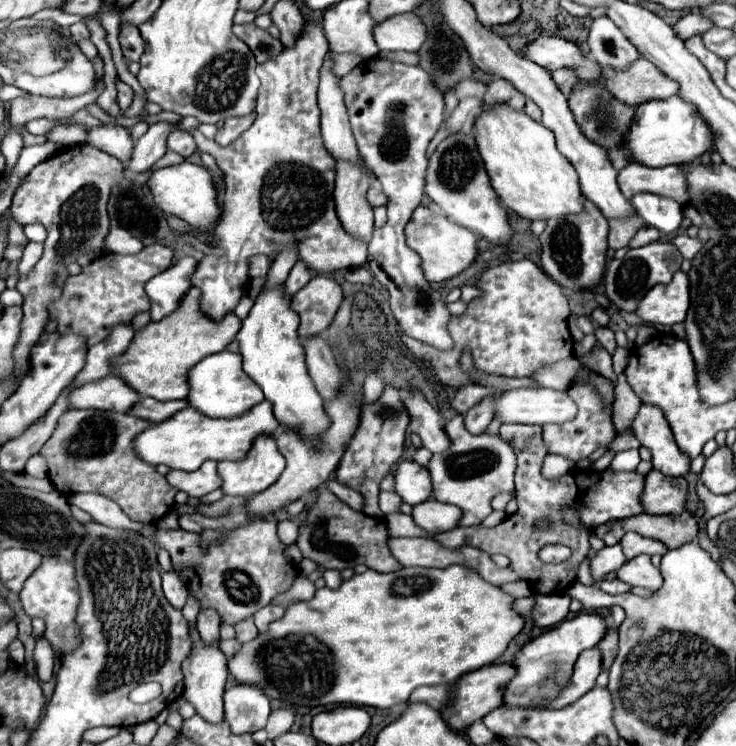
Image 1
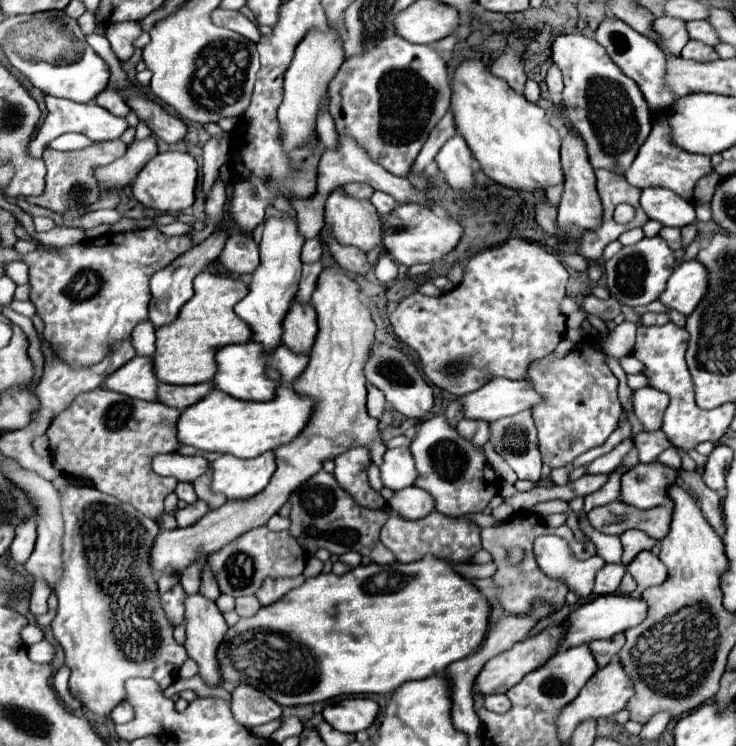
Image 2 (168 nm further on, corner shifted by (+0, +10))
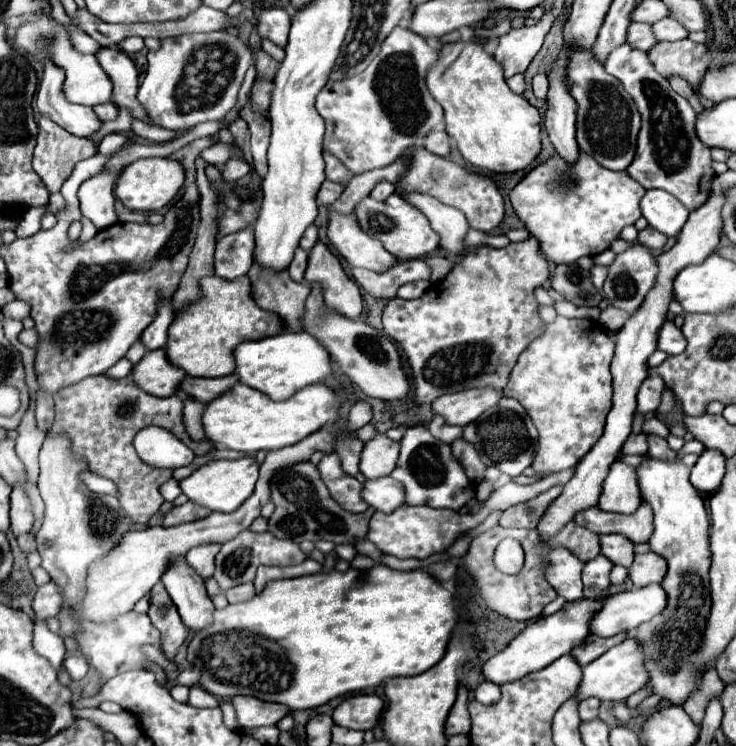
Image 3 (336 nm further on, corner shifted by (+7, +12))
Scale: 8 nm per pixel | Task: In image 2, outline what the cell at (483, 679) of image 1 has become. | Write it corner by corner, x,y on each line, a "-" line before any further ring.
549,626
545,628
541,634
537,636
529,636
521,642
517,642
511,650
505,650
503,654
491,658
483,670
479,672
479,676
475,678
475,686
473,686
473,692
475,694
481,694
481,696
489,696
489,694
505,694
511,690
511,686
515,686
525,674
529,674
531,670
543,666
555,652
559,646
559,638
563,636
563,630
559,630
559,626

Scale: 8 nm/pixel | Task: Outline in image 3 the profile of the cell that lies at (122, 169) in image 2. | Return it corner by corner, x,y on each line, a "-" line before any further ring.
100,172
92,178
88,178
80,190
80,212
84,218
88,218
98,230
110,228
118,222
114,212
114,184
118,174
116,172

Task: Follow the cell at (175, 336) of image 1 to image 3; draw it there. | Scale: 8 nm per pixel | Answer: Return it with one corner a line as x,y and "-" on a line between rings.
208,276
200,280
202,298
182,312
168,330
168,358
182,368
188,376
218,378
234,372
234,348
246,340
258,340
280,334
280,318
274,312
266,312
256,306
250,296
248,276
238,280
224,280
220,276

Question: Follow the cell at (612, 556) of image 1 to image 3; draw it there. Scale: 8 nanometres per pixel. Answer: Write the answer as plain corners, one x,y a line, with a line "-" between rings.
554,548
546,556
546,578
558,596
568,602
582,598
582,566
584,564
566,548

